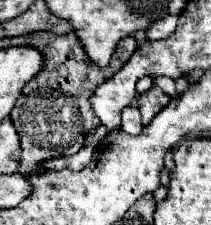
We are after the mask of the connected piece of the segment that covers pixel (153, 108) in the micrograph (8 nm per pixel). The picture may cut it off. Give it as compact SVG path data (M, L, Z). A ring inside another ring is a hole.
M151 87L151 89L145 91L143 95L139 95L137 107L139 107L141 115L143 115L143 125L149 125L151 119L153 119L163 107L167 107L169 101L171 101L171 97L169 97L167 93L163 93L161 89L157 89L157 87Z

